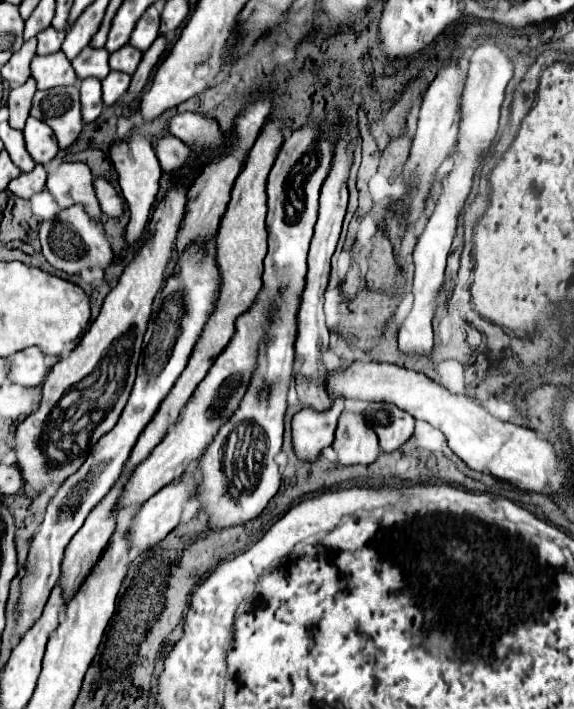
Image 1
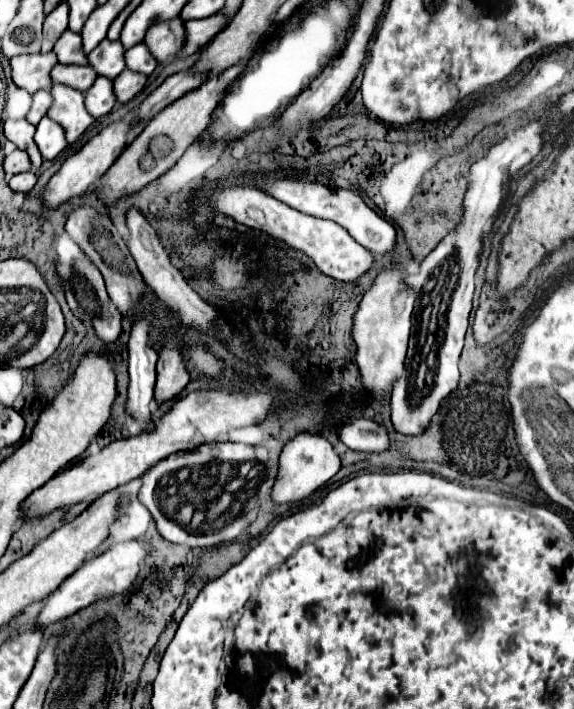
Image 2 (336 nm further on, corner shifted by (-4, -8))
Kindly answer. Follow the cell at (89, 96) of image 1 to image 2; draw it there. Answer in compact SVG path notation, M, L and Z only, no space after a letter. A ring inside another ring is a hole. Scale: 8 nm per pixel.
M99 76L95 84L85 92L85 106L93 118L109 114L111 108L115 106L115 100L117 98L113 92L113 82L107 80L105 76Z

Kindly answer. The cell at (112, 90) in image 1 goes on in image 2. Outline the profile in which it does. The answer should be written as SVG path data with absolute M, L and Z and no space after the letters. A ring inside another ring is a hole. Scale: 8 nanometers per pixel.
M125 68L115 80L115 96L119 102L129 102L137 92L141 92L141 88L145 86L147 76L141 72L131 72L129 68Z

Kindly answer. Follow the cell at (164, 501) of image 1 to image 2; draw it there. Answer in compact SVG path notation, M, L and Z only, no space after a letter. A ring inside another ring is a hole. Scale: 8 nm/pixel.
M127 540L127 542L119 542L105 554L93 558L91 562L85 562L77 572L73 572L71 578L67 578L55 592L49 594L49 598L45 600L45 606L35 618L35 628L47 628L49 624L65 620L67 616L93 604L99 598L125 592L135 582L145 556L147 556L147 546L143 540Z

